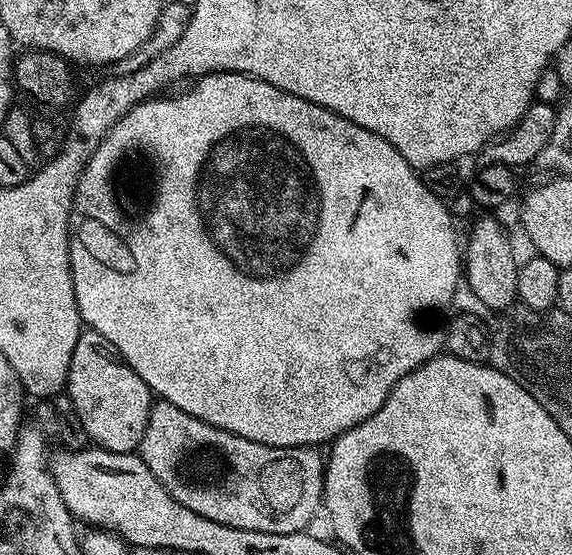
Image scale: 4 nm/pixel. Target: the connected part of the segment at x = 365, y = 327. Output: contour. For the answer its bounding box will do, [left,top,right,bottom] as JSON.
[69,71,463,447]

